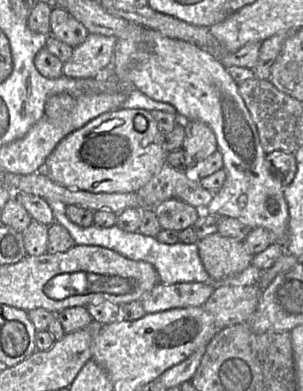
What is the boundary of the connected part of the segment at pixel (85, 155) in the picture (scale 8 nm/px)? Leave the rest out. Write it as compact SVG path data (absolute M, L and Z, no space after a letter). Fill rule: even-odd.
M120 108L98 116L62 139L46 159L42 172L54 182L72 190L92 193L137 192L160 172L164 164L167 164L168 152L163 148L163 139L164 132L159 130L150 111ZM137 115L145 117L147 121L147 128L142 132L134 128L134 118Z

